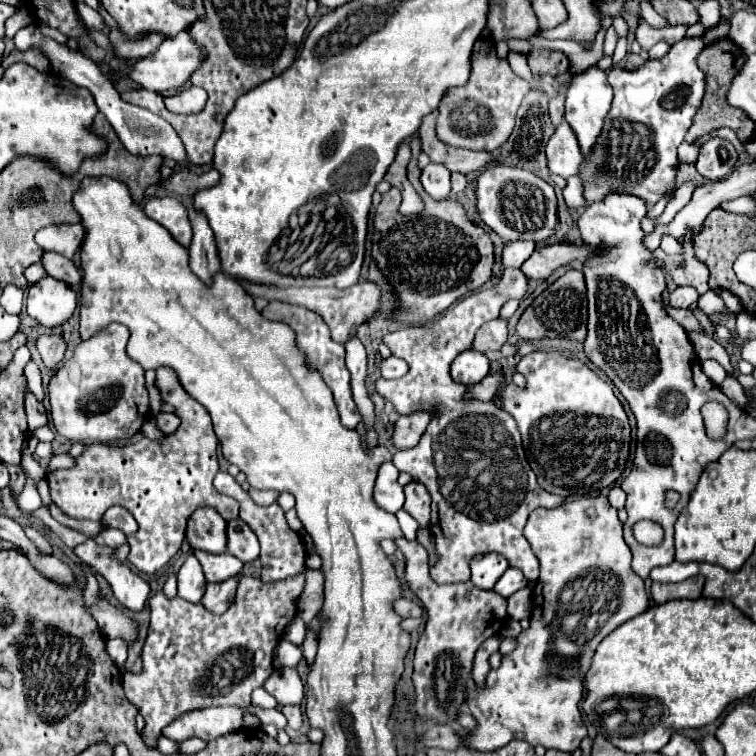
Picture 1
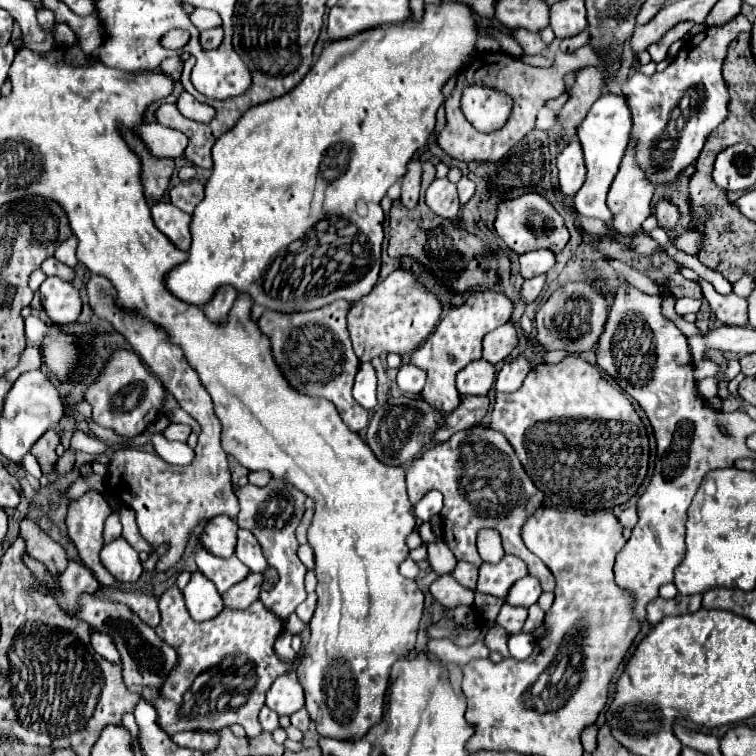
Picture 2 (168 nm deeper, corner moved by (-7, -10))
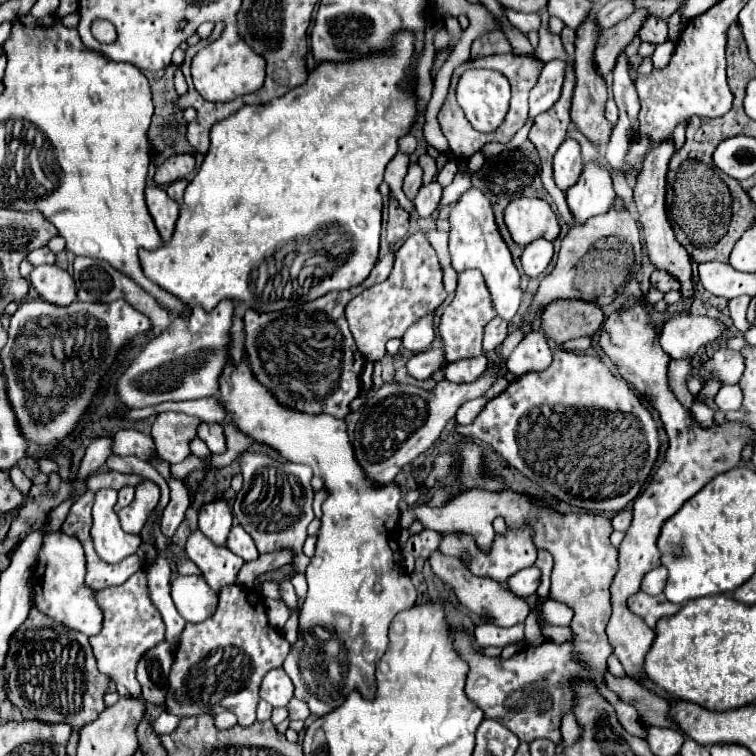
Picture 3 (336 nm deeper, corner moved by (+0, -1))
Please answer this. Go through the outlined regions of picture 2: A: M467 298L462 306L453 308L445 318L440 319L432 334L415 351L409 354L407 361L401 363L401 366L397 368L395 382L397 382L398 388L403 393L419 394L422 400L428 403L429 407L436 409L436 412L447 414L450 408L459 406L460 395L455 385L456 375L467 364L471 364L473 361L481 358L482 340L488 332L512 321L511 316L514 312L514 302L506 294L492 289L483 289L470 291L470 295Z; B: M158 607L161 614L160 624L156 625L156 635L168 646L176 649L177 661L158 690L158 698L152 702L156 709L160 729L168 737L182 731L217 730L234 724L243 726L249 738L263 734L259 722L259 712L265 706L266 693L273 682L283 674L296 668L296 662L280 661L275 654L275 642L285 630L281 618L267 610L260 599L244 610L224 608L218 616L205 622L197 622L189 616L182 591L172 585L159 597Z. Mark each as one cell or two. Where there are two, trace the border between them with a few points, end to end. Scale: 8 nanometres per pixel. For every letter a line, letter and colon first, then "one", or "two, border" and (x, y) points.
A: two, border (407, 361), (417, 365), (426, 374), (424, 385), (419, 395)
B: one

